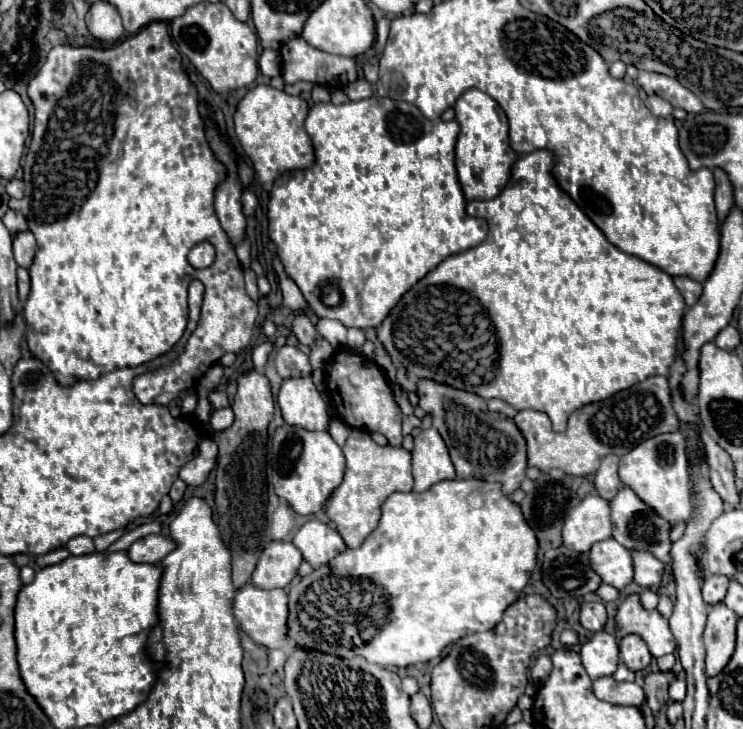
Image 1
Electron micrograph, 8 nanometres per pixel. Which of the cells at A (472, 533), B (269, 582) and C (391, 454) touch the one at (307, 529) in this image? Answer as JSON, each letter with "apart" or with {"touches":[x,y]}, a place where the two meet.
{"A":{"touches":[331,559]},"B":{"touches":[298,549]},"C":{"touches":[340,535]}}

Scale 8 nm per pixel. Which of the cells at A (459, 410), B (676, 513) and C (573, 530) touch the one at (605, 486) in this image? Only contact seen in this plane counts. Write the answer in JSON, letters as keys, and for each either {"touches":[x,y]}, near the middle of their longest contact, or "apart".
{"A":"apart","B":{"touches":[618,472]},"C":{"touches":[601,496]}}

